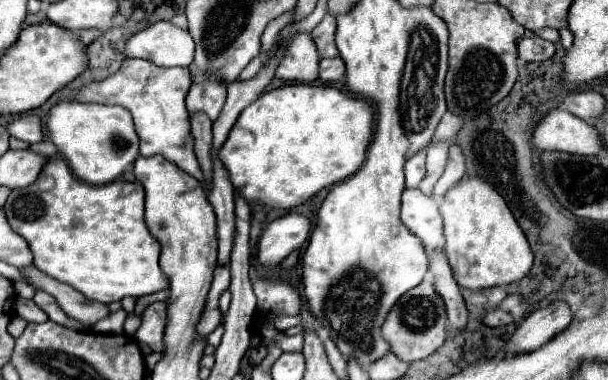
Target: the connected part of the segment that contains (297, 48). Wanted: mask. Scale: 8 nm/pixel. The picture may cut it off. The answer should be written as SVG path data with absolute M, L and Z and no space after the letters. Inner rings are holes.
M297 33L289 43L275 77L283 81L313 83L317 81L317 65L321 57L309 33Z

